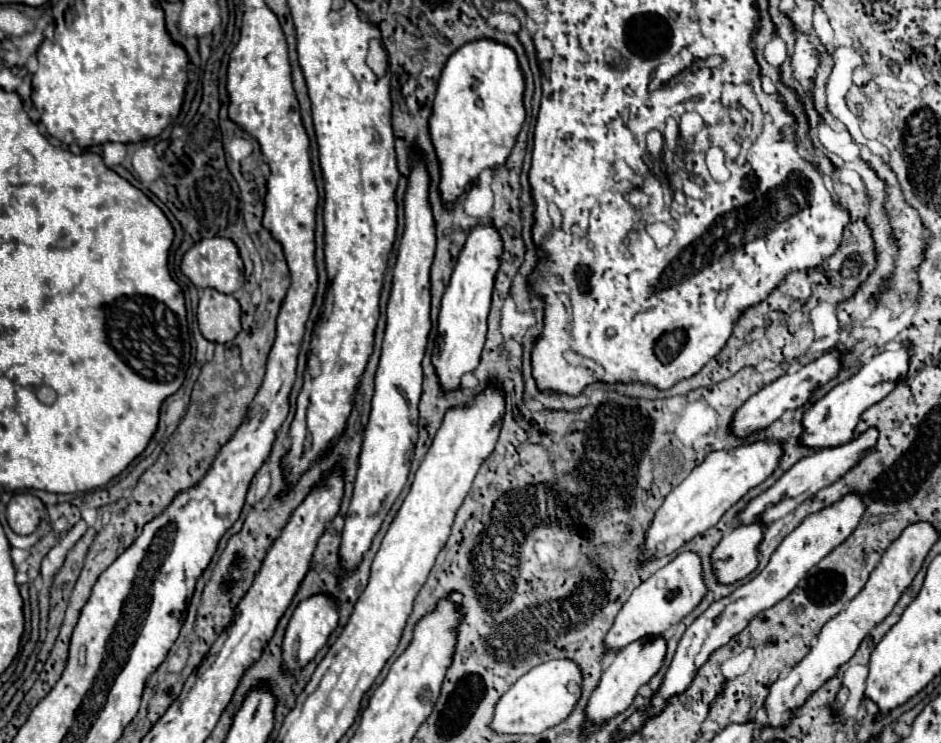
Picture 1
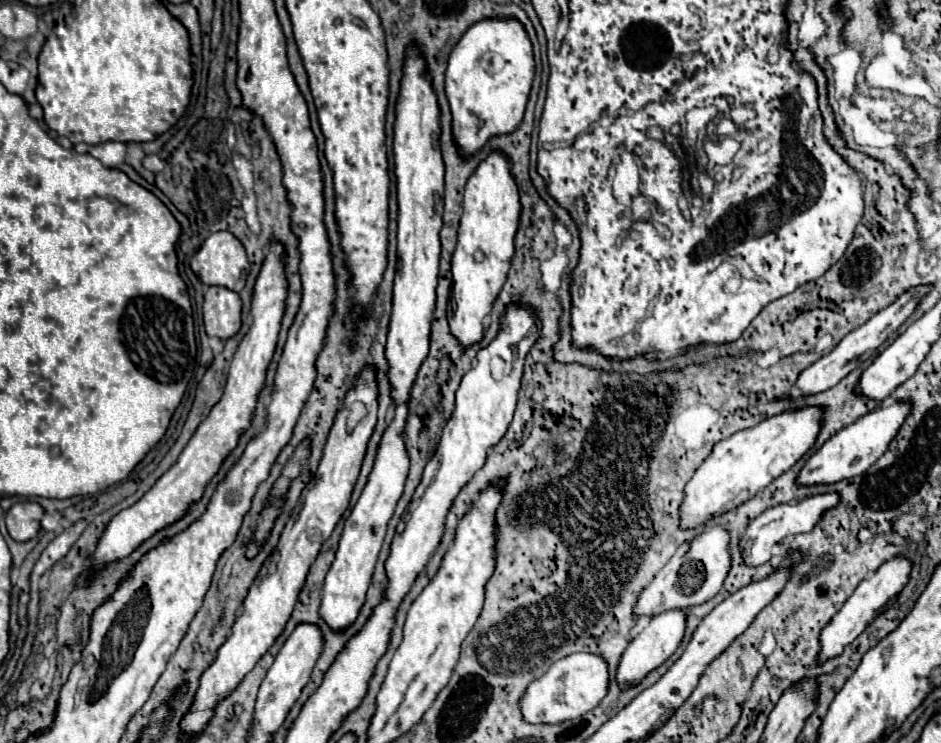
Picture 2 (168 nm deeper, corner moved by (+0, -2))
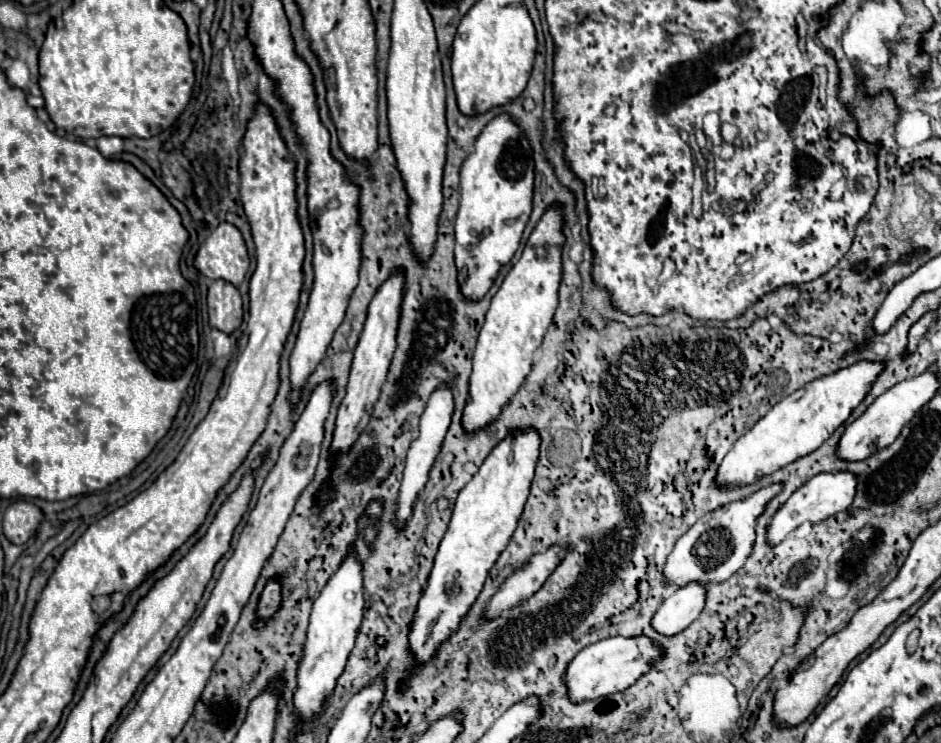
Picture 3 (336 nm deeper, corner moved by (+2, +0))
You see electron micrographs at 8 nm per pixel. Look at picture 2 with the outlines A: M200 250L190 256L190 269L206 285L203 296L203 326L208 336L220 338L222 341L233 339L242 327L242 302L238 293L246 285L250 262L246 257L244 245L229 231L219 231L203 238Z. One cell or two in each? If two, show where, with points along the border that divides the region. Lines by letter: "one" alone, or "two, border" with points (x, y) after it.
A: two, border (206, 286), (209, 284), (223, 285), (237, 293)

